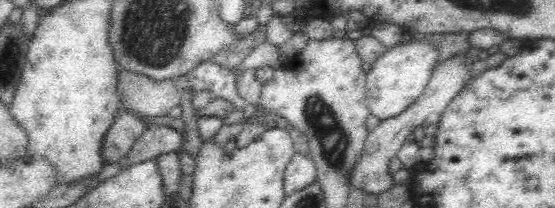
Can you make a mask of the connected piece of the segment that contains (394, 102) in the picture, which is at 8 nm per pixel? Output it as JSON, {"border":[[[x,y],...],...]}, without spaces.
{"border":[[[406,41],[387,48],[382,58],[373,63],[368,72],[366,100],[369,111],[380,120],[396,117],[424,91],[438,59],[436,48],[427,41]]]}

